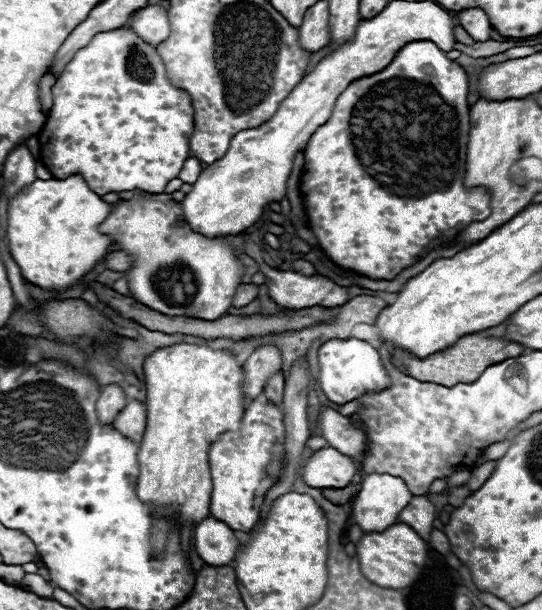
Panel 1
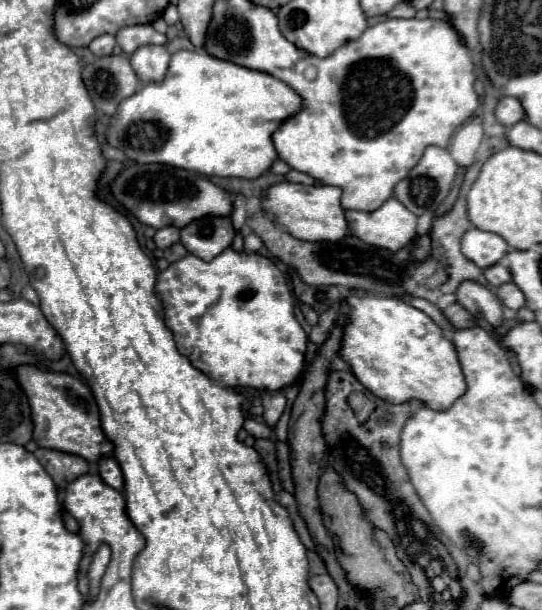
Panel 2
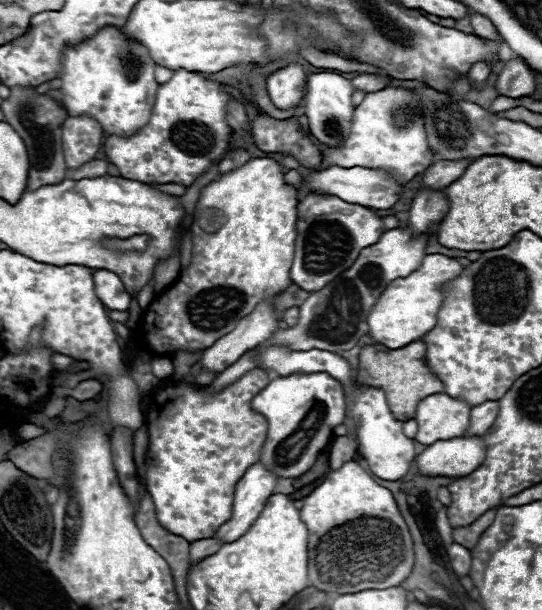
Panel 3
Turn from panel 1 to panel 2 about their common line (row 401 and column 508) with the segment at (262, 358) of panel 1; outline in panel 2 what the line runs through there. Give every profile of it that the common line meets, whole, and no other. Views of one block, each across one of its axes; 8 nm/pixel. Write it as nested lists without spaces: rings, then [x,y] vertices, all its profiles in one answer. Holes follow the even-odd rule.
[[[472,228],[462,236],[464,256],[472,260],[476,266],[480,266],[482,270],[498,264],[508,254],[508,250],[510,246],[506,244],[506,240],[492,232]]]

